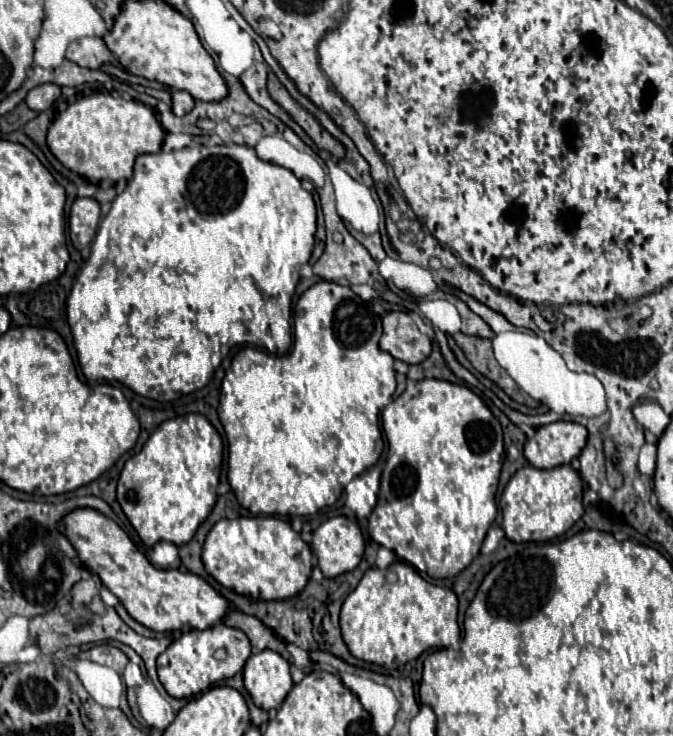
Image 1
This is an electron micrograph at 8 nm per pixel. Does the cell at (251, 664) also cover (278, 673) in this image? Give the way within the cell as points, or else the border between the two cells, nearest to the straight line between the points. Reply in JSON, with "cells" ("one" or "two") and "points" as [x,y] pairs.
{"cells":"one","points":[[264,656],[282,665],[279,673]]}

